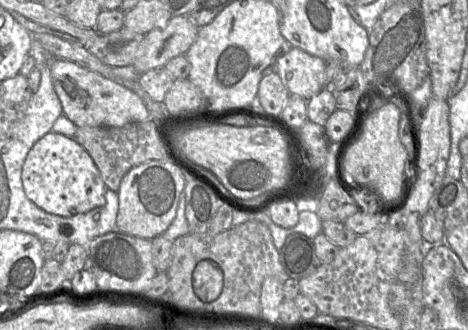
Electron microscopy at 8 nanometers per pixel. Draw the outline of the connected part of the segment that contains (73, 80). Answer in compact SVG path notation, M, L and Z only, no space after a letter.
M57 57L51 61L50 71L63 114L78 127L122 127L129 123L153 120L150 119L150 112L143 100L114 79L85 69L68 59Z

